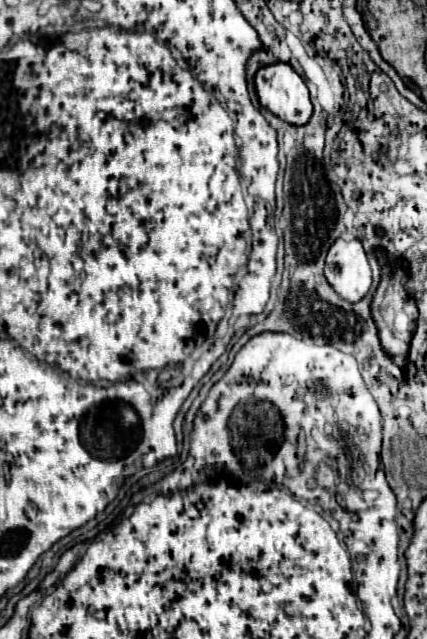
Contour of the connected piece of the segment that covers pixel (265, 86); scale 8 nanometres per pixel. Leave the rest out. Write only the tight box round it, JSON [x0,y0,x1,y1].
[254,63,312,125]

